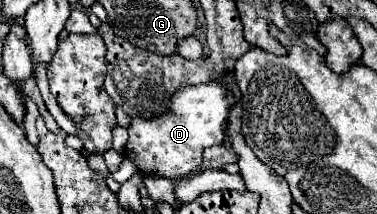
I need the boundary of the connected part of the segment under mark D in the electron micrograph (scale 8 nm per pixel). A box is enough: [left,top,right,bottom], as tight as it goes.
[125,84,233,178]

